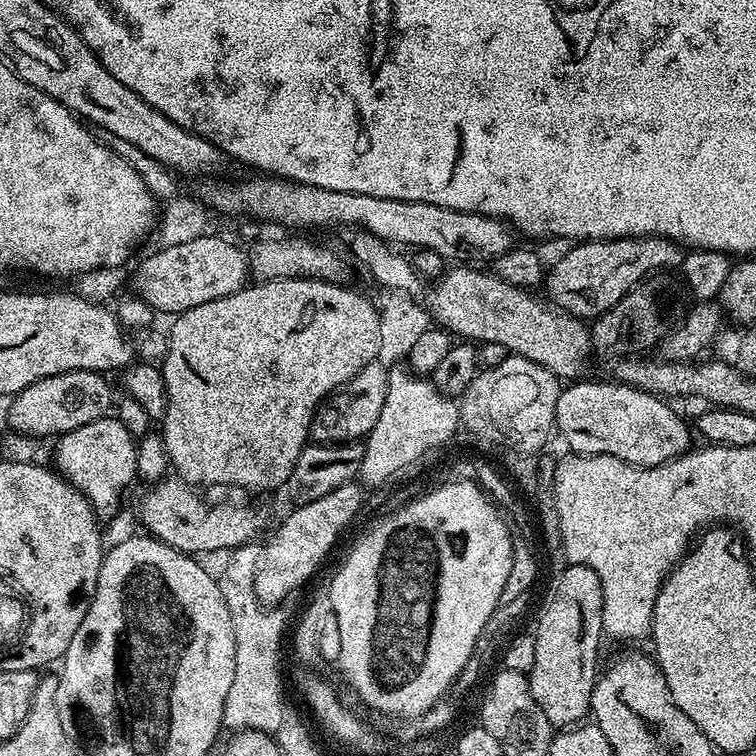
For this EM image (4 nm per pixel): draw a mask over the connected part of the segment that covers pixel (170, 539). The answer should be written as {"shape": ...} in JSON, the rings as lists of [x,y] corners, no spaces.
{"shape":[[[163,478],[148,488],[149,492],[140,500],[140,520],[147,531],[156,539],[161,540],[179,552],[200,554],[196,552],[220,552],[240,548],[243,544],[253,543],[256,535],[264,528],[264,512],[256,504],[251,504],[249,497],[244,494],[224,494],[221,500],[203,500],[193,485],[185,484],[179,478]]]}

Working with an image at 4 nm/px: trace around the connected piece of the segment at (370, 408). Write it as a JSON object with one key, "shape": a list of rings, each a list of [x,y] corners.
{"shape":[[[379,359],[370,361],[350,382],[346,382],[333,392],[312,414],[310,436],[317,444],[347,444],[363,441],[374,430],[374,422],[378,422],[378,414],[382,414],[382,406],[386,403],[388,389],[387,363],[380,364]]]}

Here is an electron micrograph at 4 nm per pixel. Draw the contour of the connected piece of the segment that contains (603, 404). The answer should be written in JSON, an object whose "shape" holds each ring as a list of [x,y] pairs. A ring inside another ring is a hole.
{"shape":[[[588,379],[569,383],[560,390],[555,431],[568,443],[569,453],[613,456],[639,468],[653,468],[678,458],[693,447],[694,432],[689,421],[687,424],[668,405],[671,403],[667,399],[611,379]]]}

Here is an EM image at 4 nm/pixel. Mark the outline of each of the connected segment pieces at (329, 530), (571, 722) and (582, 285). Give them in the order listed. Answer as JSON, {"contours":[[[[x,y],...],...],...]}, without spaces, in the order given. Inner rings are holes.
{"contours":[[[[349,482],[322,494],[309,504],[300,504],[276,528],[276,533],[260,549],[260,561],[254,574],[254,590],[260,603],[265,606],[280,606],[280,603],[295,588],[300,588],[320,568],[320,563],[328,556],[328,551],[336,544],[340,531],[352,520],[352,515],[362,504],[361,485]]],[[[569,564],[564,572],[555,573],[556,581],[552,584],[552,589],[548,592],[548,597],[544,600],[544,609],[537,618],[537,628],[534,629],[536,641],[534,642],[534,666],[526,674],[530,682],[530,694],[534,694],[534,702],[538,702],[538,707],[542,710],[542,714],[546,714],[546,718],[550,718],[553,729],[567,730],[573,726],[579,725],[581,722],[589,719],[592,711],[592,695],[594,694],[594,686],[596,685],[596,677],[598,675],[598,667],[596,663],[600,660],[600,640],[604,636],[604,627],[602,626],[602,582],[598,578],[598,574],[594,574],[594,570],[590,570],[590,566],[582,566],[581,564]]],[[[622,236],[615,240],[585,240],[572,248],[546,272],[547,299],[556,307],[591,322],[606,314],[610,306],[618,306],[634,286],[645,283],[651,272],[679,269],[684,263],[685,249],[665,236]]]]}

